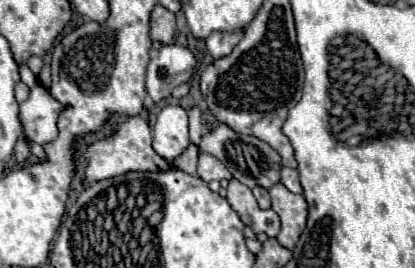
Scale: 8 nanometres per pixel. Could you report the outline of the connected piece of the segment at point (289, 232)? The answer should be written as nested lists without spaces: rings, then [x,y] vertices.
[[[277,183],[269,189],[271,195],[271,209],[281,219],[281,231],[277,235],[277,241],[287,247],[295,249],[309,215],[309,205],[303,195],[291,193],[283,183]]]

